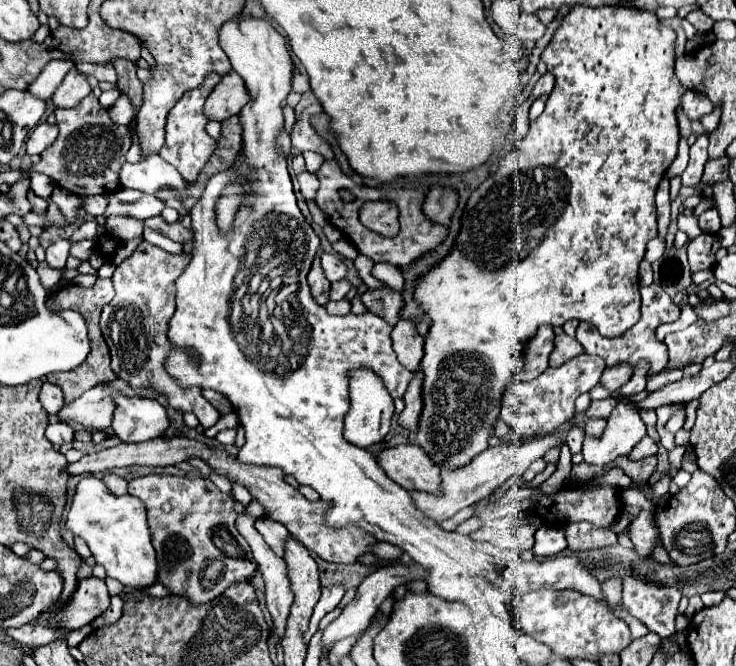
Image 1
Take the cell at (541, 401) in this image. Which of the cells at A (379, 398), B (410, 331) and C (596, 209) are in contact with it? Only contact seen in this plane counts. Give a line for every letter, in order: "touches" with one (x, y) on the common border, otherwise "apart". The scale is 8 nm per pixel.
A: apart
B: apart
C: touches (500, 397)

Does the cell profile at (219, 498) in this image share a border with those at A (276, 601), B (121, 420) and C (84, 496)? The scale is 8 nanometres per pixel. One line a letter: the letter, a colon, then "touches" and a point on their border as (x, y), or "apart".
A: touches (246, 540)
B: apart
C: touches (149, 530)

